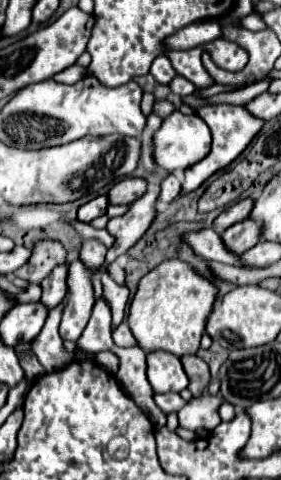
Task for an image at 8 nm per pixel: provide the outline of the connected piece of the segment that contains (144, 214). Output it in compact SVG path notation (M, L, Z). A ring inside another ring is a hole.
M149 189L141 199L137 199L131 205L129 213L109 221L107 231L113 235L115 243L113 243L113 247L109 249L106 255L105 265L101 267L100 274L105 273L108 265L119 255L127 253L127 249L133 247L145 235L145 231L151 227L151 223L157 217L157 211L155 211L157 197L159 197L159 191L157 189Z

